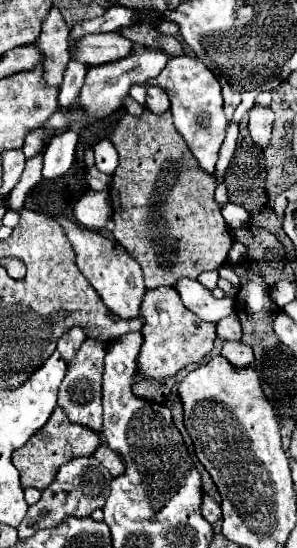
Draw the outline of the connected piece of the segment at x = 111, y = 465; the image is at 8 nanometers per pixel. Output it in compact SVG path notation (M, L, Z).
M102 443L96 451L94 451L94 455L92 457L96 457L114 477L118 477L118 475L122 475L122 471L124 471L124 465L122 465L122 459L106 445L106 443Z

